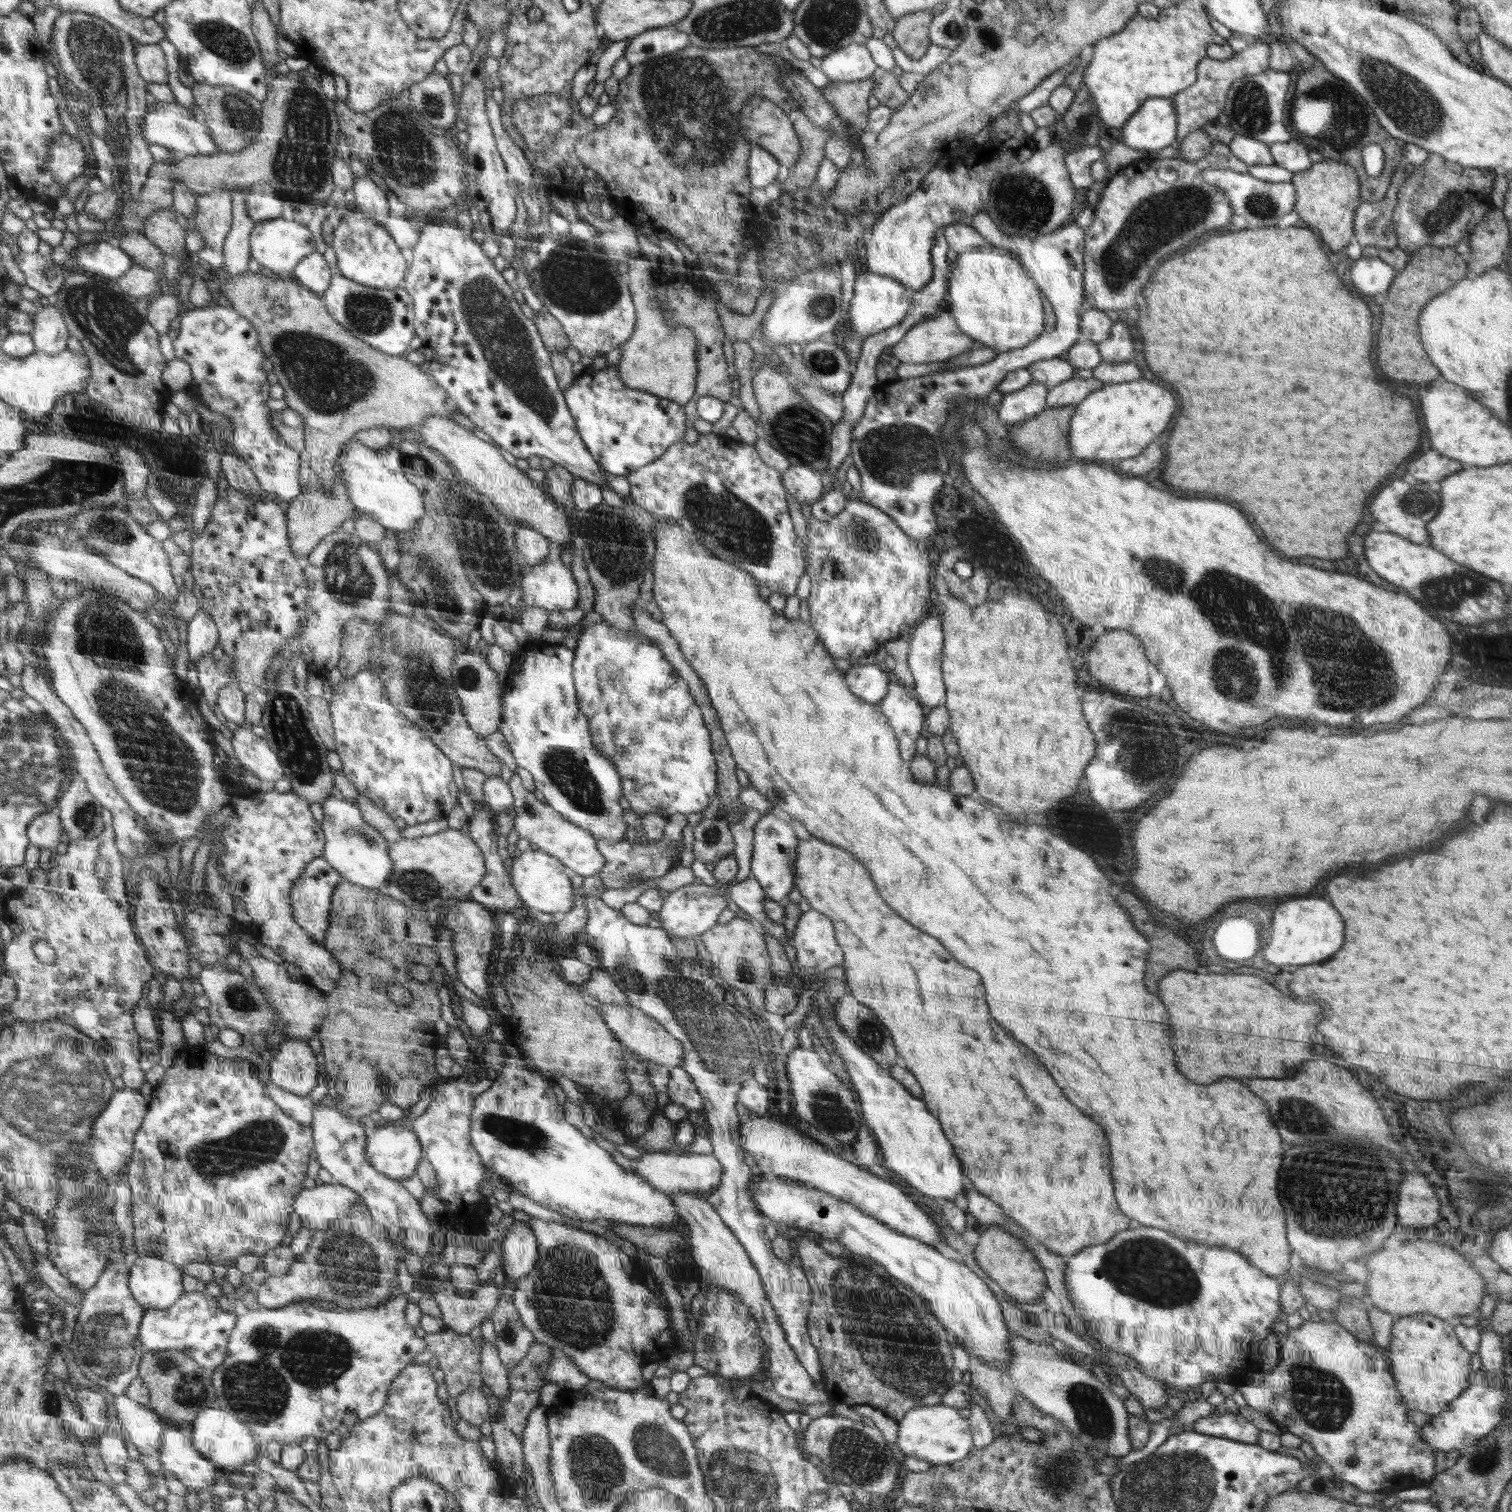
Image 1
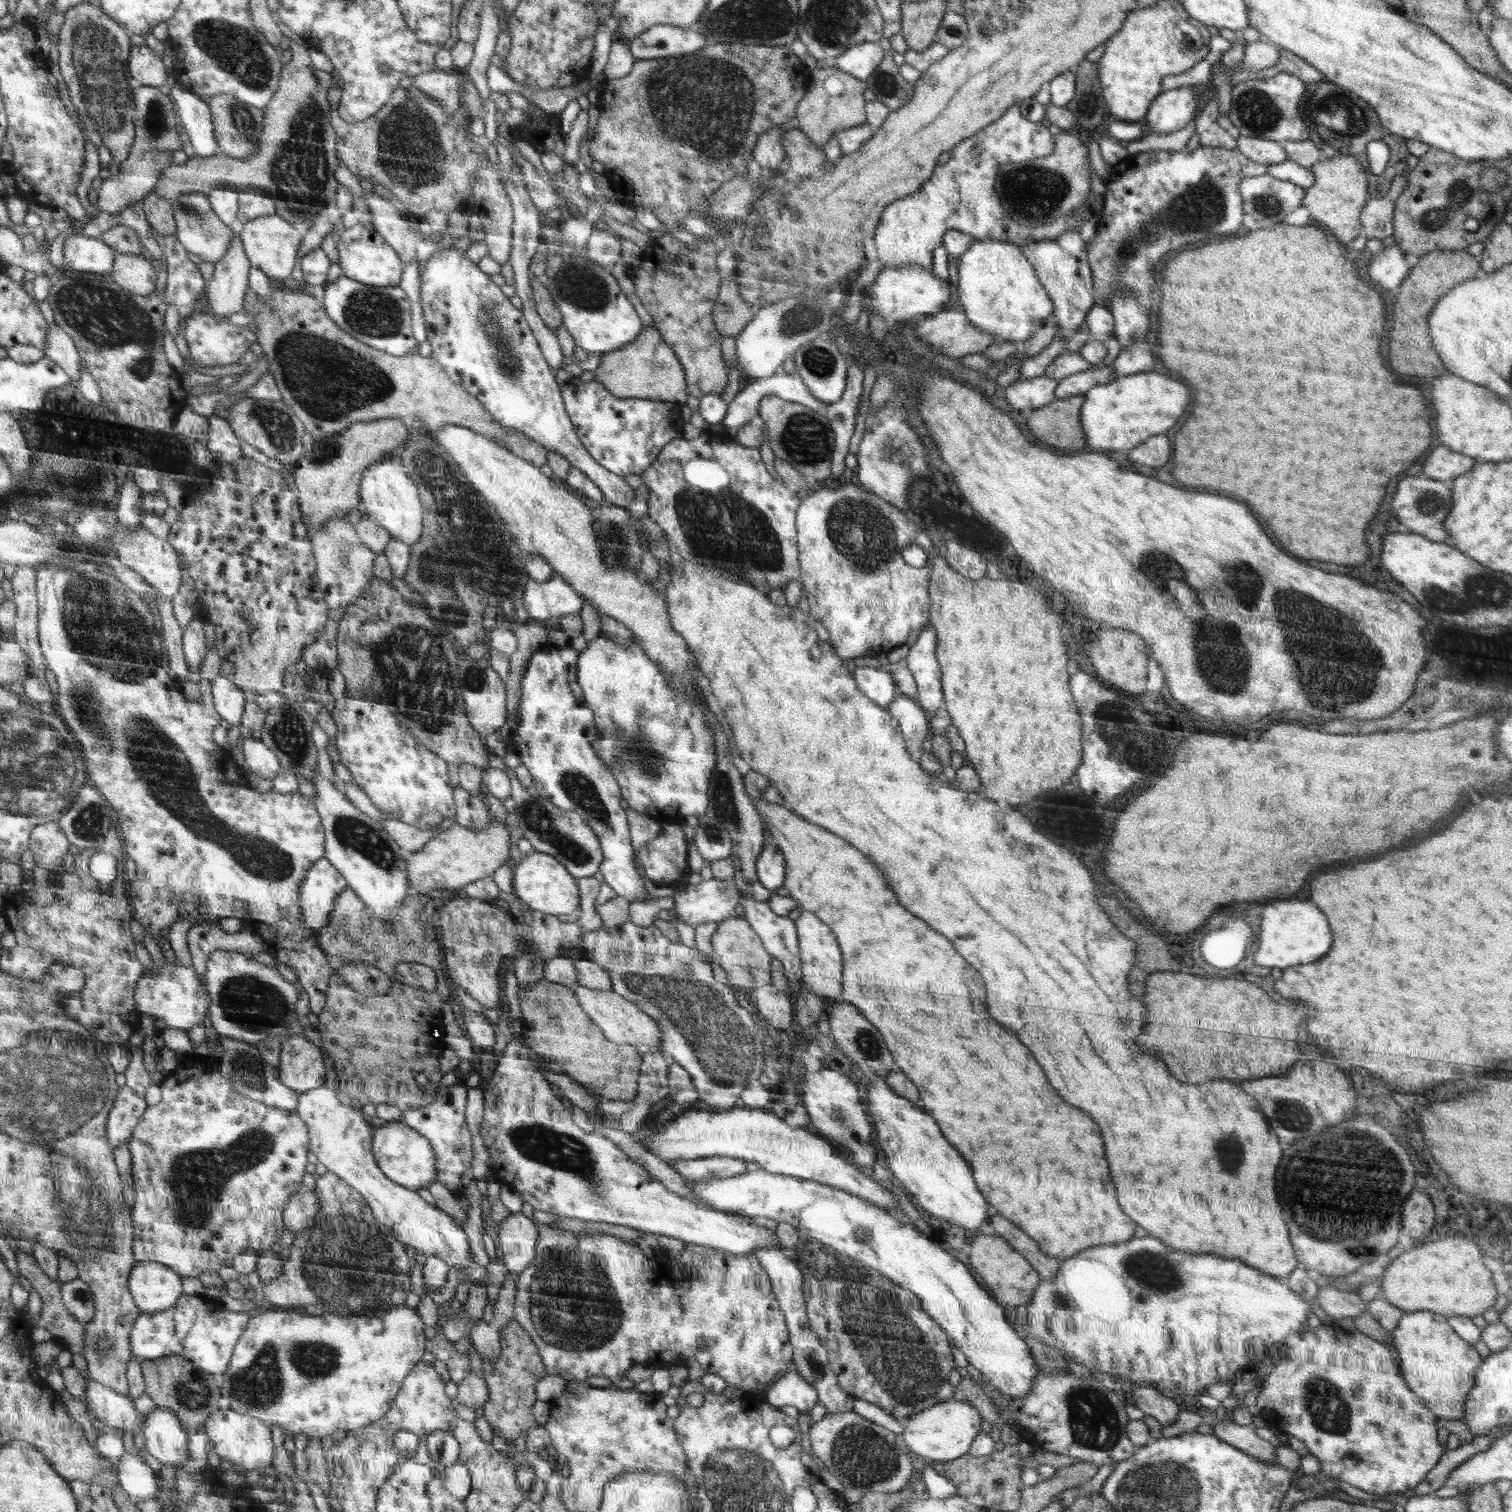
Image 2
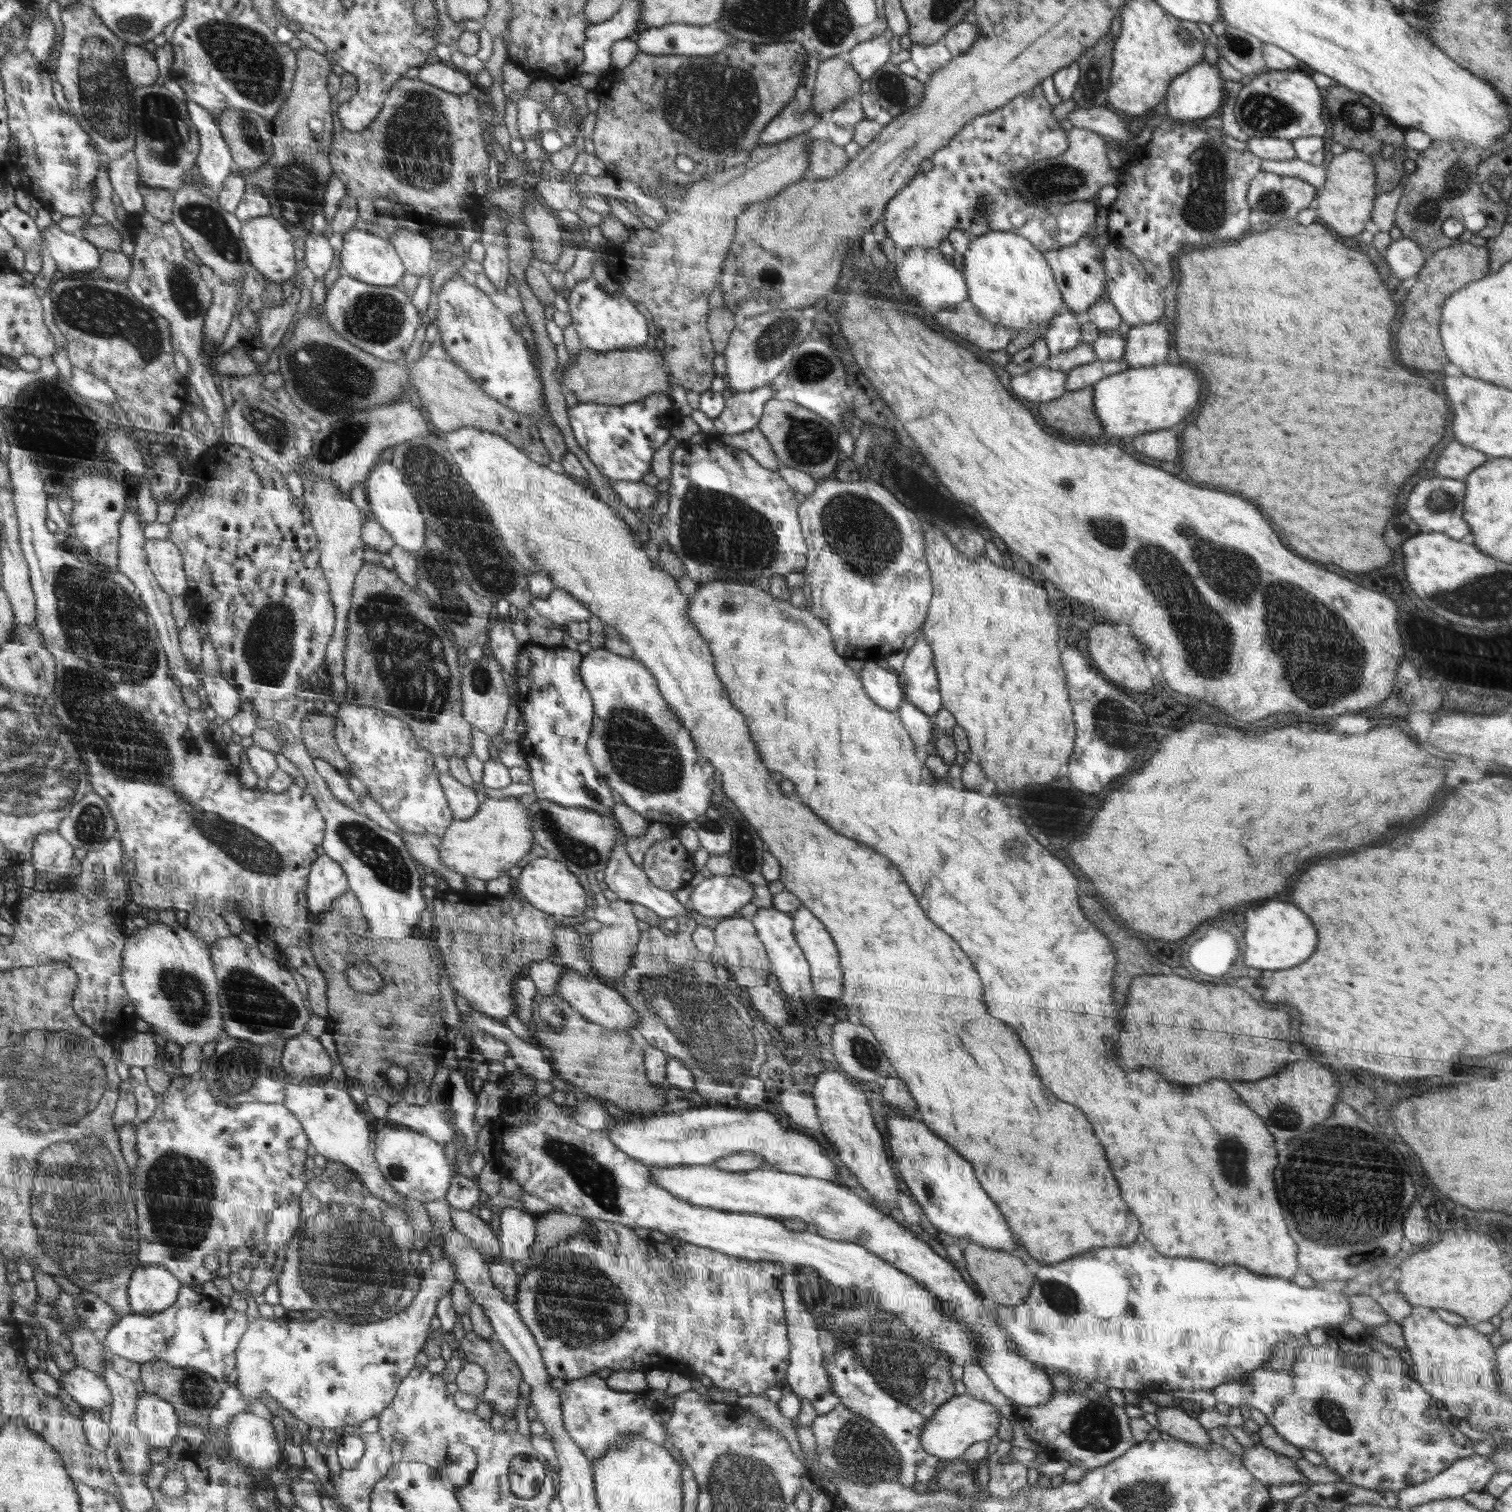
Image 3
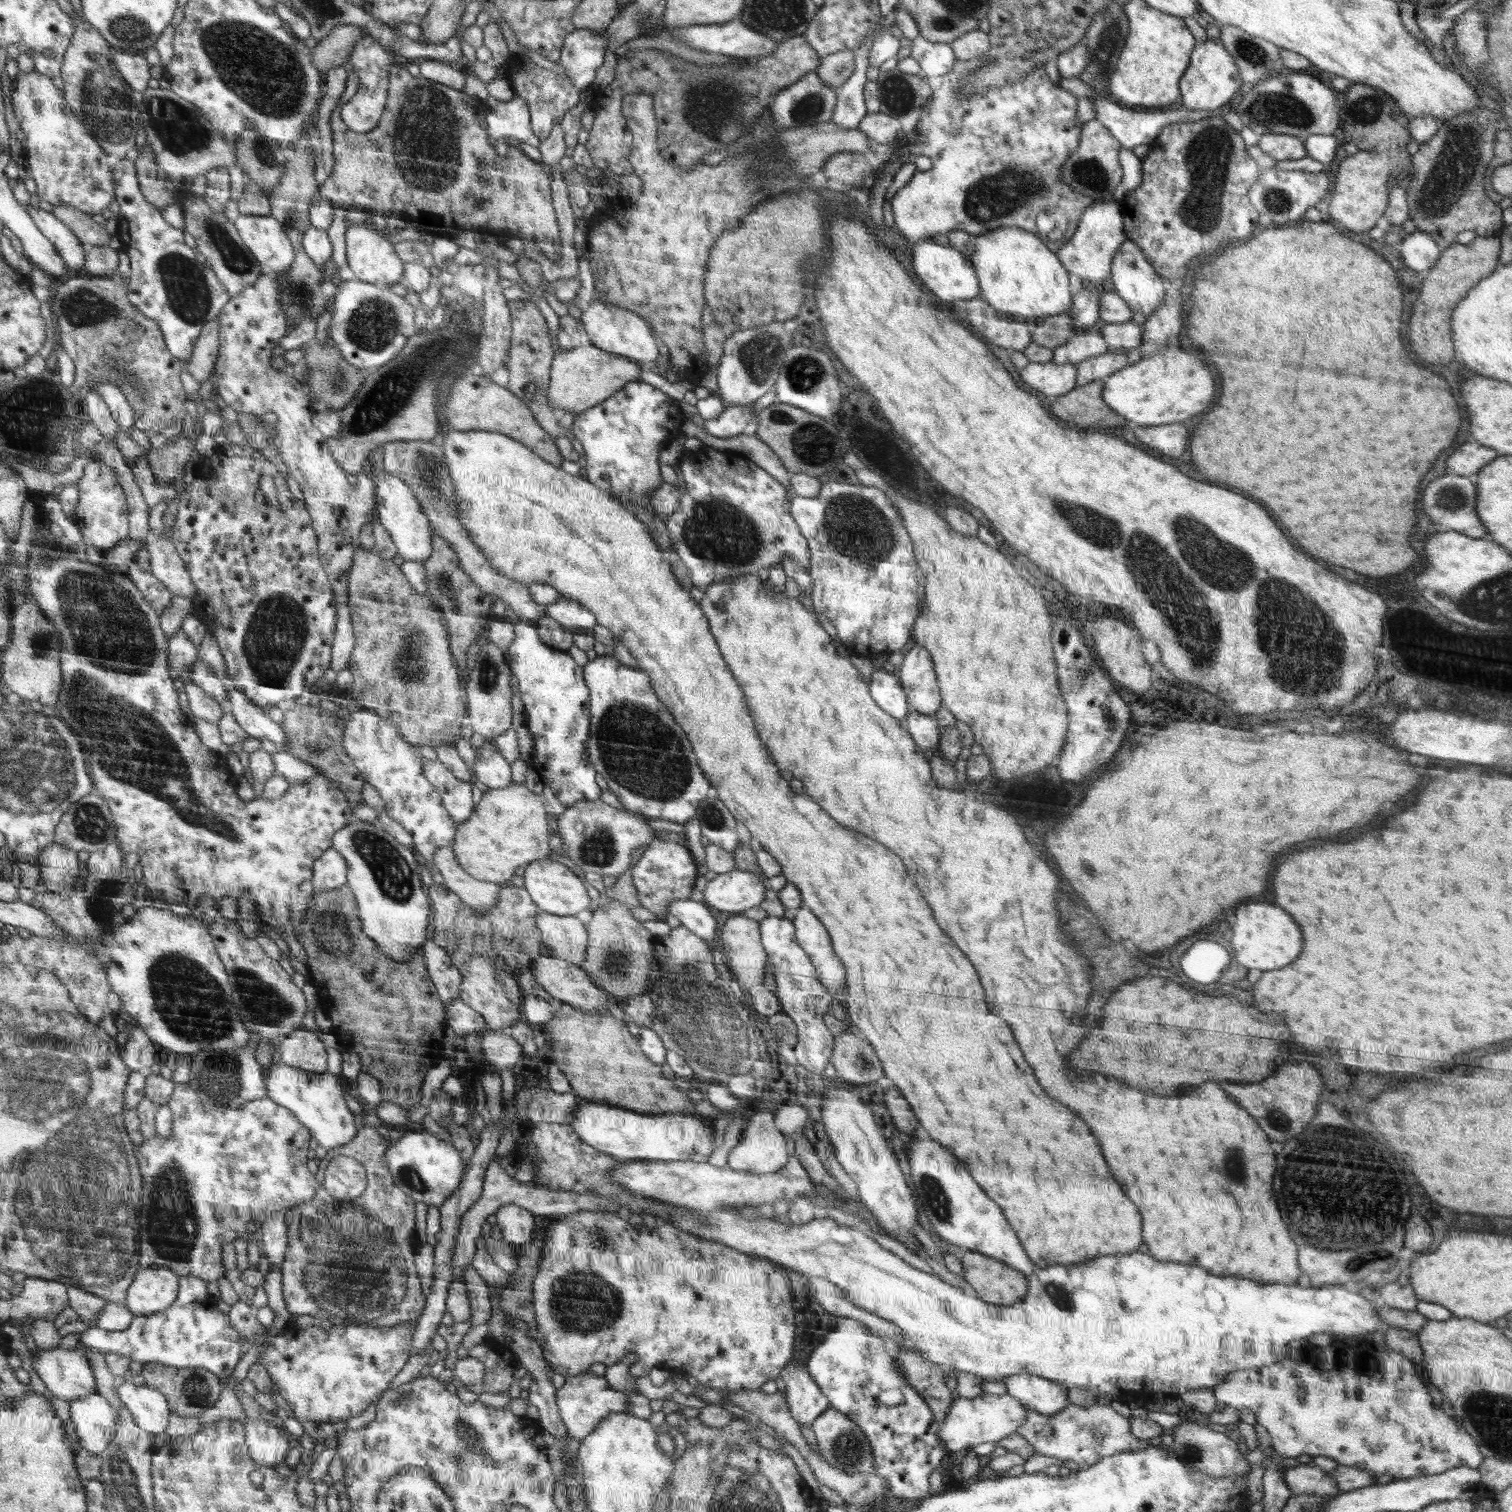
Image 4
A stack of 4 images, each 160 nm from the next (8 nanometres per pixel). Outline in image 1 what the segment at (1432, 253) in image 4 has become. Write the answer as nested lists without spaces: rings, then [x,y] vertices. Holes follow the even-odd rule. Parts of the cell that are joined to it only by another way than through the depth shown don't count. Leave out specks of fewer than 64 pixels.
[[[1360,257],[1350,267],[1350,282],[1360,294],[1375,296],[1386,292],[1398,272],[1380,257]]]

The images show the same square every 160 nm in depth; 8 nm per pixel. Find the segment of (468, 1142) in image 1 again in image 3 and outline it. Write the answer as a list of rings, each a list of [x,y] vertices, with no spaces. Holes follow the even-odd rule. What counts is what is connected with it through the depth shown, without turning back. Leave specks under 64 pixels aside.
[[[440,1098],[436,1104],[423,1106],[400,1102],[389,1106],[385,1120],[403,1124],[444,1146],[456,1138],[452,1126],[448,1124],[446,1106],[448,1106],[448,1098]]]

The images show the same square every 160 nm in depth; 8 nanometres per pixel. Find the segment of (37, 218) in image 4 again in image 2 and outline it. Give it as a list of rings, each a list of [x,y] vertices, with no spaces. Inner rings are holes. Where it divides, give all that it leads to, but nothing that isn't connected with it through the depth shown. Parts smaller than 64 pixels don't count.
[[[72,234],[66,238],[64,269],[95,273],[113,272],[118,251],[100,236]]]

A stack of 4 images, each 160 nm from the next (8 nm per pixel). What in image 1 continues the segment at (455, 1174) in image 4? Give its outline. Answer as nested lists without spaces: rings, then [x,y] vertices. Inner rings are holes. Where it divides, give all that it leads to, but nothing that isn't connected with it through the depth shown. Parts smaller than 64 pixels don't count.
[[[382,1122],[373,1126],[369,1136],[368,1147],[366,1147],[366,1157],[369,1158],[370,1165],[385,1176],[400,1181],[410,1177],[414,1170],[418,1170],[418,1164],[421,1163],[422,1149],[414,1131],[410,1132],[408,1126],[396,1126],[396,1122]]]

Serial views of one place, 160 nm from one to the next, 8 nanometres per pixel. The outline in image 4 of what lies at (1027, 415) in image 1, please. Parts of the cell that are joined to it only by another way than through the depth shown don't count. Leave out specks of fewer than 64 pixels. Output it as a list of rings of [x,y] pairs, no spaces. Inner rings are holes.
[[[1053,361],[1044,364],[1032,362],[1019,373],[1026,386],[1041,392],[1049,400],[1066,395],[1076,388],[1076,364],[1056,364]]]

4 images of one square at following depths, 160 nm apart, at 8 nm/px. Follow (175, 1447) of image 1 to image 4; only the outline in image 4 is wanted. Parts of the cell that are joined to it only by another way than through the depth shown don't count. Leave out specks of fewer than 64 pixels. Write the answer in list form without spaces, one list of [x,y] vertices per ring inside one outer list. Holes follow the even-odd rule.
[[[132,1377],[124,1381],[118,1390],[142,1428],[152,1435],[168,1432],[174,1412],[164,1392],[148,1384],[137,1386]]]

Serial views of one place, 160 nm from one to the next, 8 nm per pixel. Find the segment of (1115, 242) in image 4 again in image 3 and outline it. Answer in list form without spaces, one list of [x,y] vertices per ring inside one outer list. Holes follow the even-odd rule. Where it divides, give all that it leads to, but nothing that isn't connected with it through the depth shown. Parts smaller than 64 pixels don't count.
[[[1102,207],[1100,215],[1096,215],[1095,222],[1091,224],[1089,231],[1084,234],[1078,242],[1073,245],[1064,245],[1058,249],[1045,250],[1045,259],[1050,268],[1053,269],[1053,276],[1056,277],[1057,287],[1061,291],[1061,299],[1064,300],[1065,310],[1071,310],[1075,314],[1087,312],[1093,304],[1101,300],[1105,292],[1105,267],[1104,252],[1098,249],[1098,245],[1089,239],[1095,232],[1106,234],[1108,209]]]

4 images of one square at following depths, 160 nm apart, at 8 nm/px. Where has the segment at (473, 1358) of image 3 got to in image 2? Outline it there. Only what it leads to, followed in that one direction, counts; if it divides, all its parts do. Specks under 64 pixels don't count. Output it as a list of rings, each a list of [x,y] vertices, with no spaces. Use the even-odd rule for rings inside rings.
[[[514,1318],[504,1330],[500,1330],[500,1336],[501,1351],[497,1361],[486,1362],[483,1360],[483,1378],[487,1382],[489,1397],[485,1402],[485,1406],[482,1406],[482,1414],[493,1428],[493,1434],[501,1436],[505,1440],[516,1440],[516,1438],[522,1436],[522,1432],[538,1425],[534,1415],[532,1415],[532,1405],[537,1400],[535,1384],[547,1375],[547,1370],[540,1358],[536,1343]]]

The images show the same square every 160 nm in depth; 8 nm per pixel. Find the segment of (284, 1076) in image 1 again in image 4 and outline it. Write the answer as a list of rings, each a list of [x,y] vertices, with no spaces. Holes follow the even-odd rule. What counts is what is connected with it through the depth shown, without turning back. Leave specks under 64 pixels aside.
[[[306,1029],[281,1038],[277,1049],[277,1061],[304,1071],[326,1072],[326,1050],[324,1044]]]

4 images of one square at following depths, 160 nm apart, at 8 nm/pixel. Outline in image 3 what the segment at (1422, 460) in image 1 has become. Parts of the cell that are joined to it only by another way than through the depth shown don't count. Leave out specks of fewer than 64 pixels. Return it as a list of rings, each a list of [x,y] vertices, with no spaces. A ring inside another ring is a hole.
[[[1450,442],[1438,462],[1436,462],[1436,472],[1444,478],[1454,478],[1464,480],[1469,472],[1482,466],[1489,458],[1483,452],[1476,452],[1472,448],[1466,448],[1458,442]]]

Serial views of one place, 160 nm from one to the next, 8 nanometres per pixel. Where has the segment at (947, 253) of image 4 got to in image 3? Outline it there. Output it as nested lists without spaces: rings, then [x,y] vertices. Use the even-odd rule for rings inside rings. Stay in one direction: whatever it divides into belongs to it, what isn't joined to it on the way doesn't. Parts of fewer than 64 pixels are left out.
[[[912,247],[909,251],[900,256],[902,264],[896,267],[896,282],[902,290],[904,296],[910,298],[910,302],[916,302],[922,310],[928,312],[940,312],[940,310],[948,309],[948,306],[955,306],[964,302],[968,298],[968,291],[965,283],[964,272],[958,271],[954,267],[952,260],[948,261],[939,249],[926,247]]]

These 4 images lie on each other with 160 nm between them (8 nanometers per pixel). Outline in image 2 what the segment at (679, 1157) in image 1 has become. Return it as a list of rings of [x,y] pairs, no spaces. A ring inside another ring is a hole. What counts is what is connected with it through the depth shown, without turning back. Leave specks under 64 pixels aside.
[[[708,1156],[698,1160],[674,1160],[669,1162],[685,1180],[698,1182],[709,1178],[730,1178],[747,1171],[747,1162],[737,1157]]]

